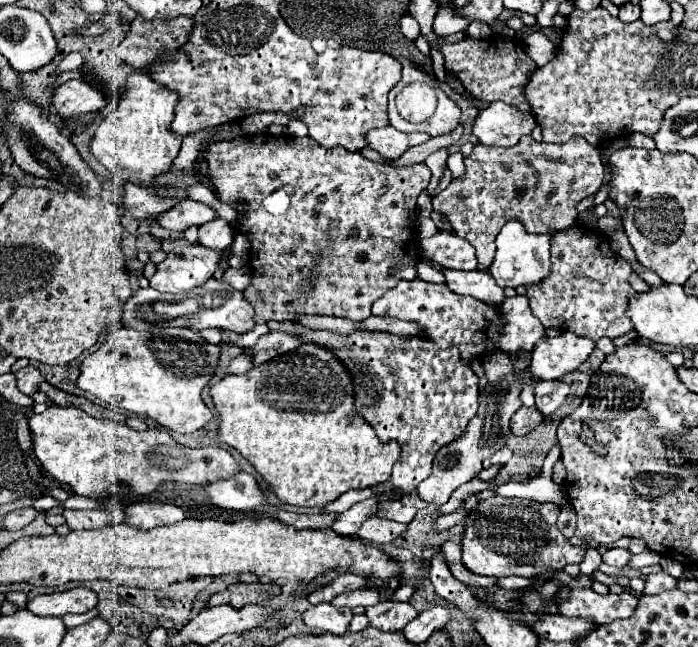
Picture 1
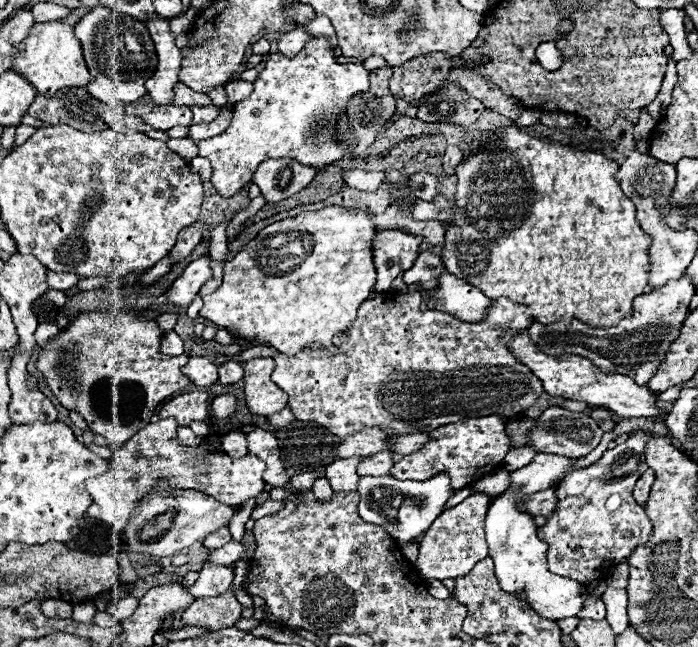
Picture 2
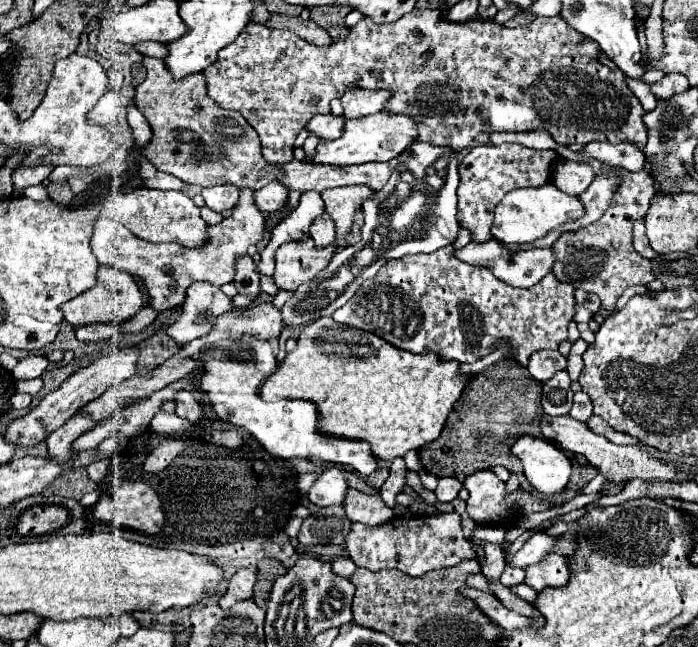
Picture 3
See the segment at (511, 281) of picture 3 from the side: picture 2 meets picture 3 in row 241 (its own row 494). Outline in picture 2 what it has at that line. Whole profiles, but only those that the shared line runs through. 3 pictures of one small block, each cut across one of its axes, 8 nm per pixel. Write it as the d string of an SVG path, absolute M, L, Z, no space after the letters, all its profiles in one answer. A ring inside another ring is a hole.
M496 470L474 484L474 492L484 492L492 498L502 494L506 488L508 488L508 472L506 470Z

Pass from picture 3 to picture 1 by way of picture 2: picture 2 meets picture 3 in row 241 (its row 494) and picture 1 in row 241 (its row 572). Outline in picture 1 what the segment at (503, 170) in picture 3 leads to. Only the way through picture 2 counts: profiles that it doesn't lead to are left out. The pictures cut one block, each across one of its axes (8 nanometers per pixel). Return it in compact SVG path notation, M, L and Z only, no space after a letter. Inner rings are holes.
M436 232L432 238L422 240L420 254L428 260L438 262L442 268L450 268L450 270L476 270L478 266L476 250L472 248L472 244L468 244L468 240L460 240L454 232Z

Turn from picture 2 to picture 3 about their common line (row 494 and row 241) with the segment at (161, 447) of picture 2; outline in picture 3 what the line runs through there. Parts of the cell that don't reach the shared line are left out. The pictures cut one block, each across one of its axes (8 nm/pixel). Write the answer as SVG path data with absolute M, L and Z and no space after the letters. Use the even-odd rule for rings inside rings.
M246 188L240 192L240 200L238 200L232 216L224 218L216 226L210 226L208 228L210 240L198 250L196 248L188 250L188 248L182 248L180 244L152 244L146 240L140 240L128 228L112 222L108 218L96 220L90 246L100 264L110 264L118 270L138 276L144 282L144 286L152 298L152 302L150 302L152 308L162 314L184 302L186 288L192 282L202 280L202 282L212 282L214 286L232 282L236 258L246 254L248 246L258 244L258 240L262 240L262 234L264 234L264 216L254 204L254 192Z

